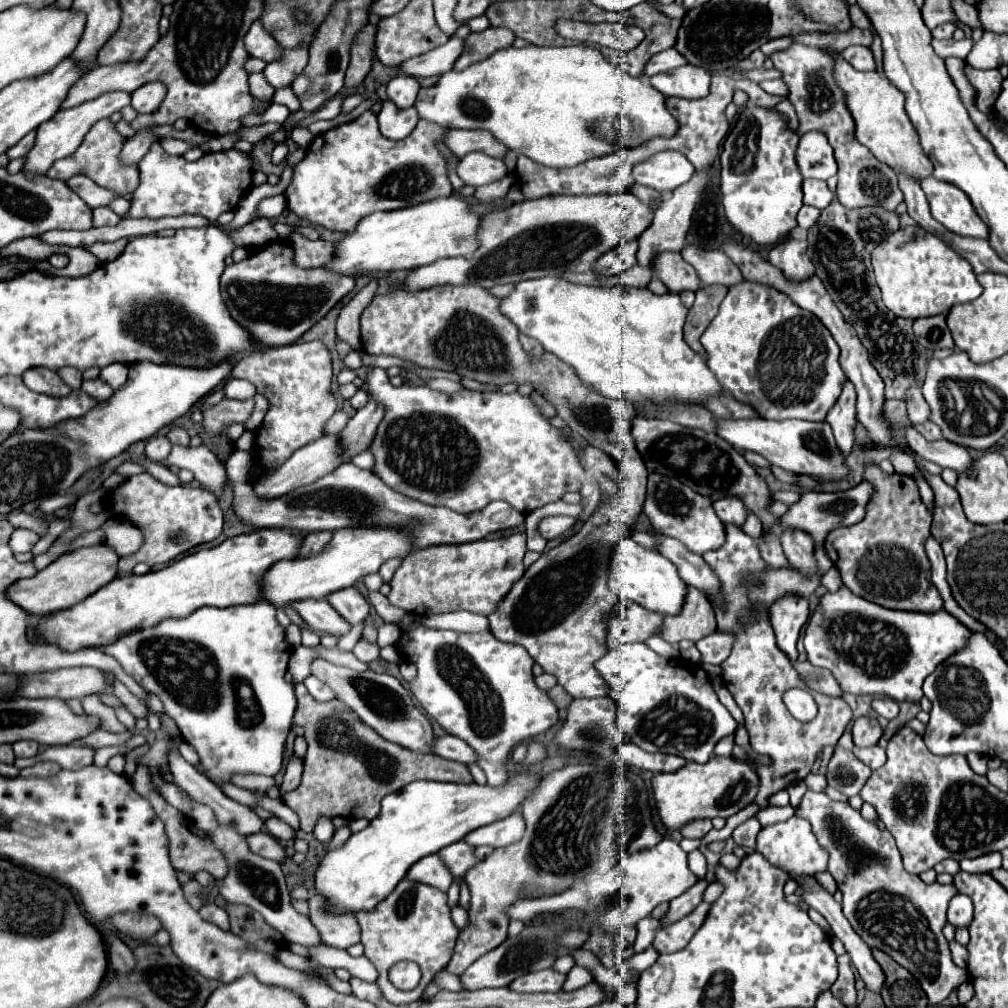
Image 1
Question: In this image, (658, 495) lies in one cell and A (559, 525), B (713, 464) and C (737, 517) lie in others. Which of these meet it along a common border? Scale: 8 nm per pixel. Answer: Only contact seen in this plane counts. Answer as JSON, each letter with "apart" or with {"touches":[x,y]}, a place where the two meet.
{"A":"apart","B":{"touches":[683,483]},"C":{"touches":[716,513]}}

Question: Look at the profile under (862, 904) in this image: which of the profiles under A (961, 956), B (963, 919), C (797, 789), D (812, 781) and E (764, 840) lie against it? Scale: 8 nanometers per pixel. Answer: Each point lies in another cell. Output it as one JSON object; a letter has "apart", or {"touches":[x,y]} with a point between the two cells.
{"A":{"touches":[952,958]},"B":{"touches":[947,906]},"C":{"touches":[802,798]},"D":{"touches":[815,790]},"E":{"touches":[816,838]}}

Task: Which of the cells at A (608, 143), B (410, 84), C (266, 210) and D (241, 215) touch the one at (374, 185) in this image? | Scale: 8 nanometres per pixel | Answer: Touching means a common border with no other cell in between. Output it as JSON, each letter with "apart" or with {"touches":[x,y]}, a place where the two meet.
{"A":{"touches":[433,123]},"B":"apart","C":{"touches":[285,200]},"D":{"touches":[289,181]}}

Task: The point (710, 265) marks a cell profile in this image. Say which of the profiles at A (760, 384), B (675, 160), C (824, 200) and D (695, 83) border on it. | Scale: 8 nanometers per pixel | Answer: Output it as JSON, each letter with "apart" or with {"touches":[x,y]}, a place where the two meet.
{"A":{"touches":[736,284]},"B":"apart","C":"apart","D":"apart"}

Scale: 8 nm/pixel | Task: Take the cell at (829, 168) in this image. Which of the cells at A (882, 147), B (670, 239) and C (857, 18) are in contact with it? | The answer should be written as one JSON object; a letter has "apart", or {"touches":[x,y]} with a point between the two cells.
{"A":"apart","B":"apart","C":"apart"}

